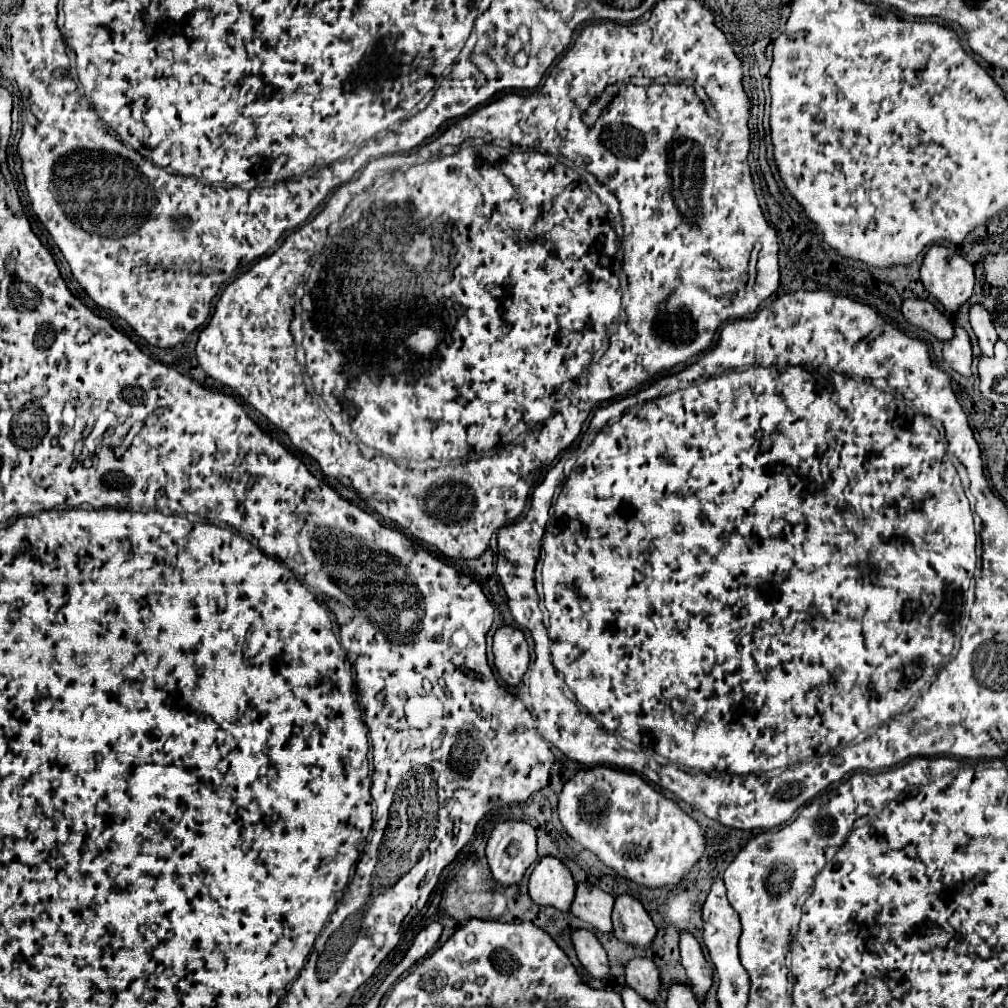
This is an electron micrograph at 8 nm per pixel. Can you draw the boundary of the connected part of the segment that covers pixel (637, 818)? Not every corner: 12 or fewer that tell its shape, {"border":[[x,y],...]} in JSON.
{"border":[[583,767],[565,831],[621,877],[679,883],[703,829],[639,775]]}

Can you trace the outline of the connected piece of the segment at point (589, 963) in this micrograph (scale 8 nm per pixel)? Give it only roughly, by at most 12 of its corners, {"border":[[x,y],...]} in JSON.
{"border":[[589,929],[571,933],[581,965],[593,977],[609,971],[607,953]]}

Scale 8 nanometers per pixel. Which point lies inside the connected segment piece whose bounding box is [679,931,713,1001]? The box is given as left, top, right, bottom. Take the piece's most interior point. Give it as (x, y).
(698, 970)

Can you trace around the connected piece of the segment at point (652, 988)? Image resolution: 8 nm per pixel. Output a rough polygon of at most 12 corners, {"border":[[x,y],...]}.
{"border":[[651,959],[625,963],[625,983],[645,999],[659,993],[659,971]]}

